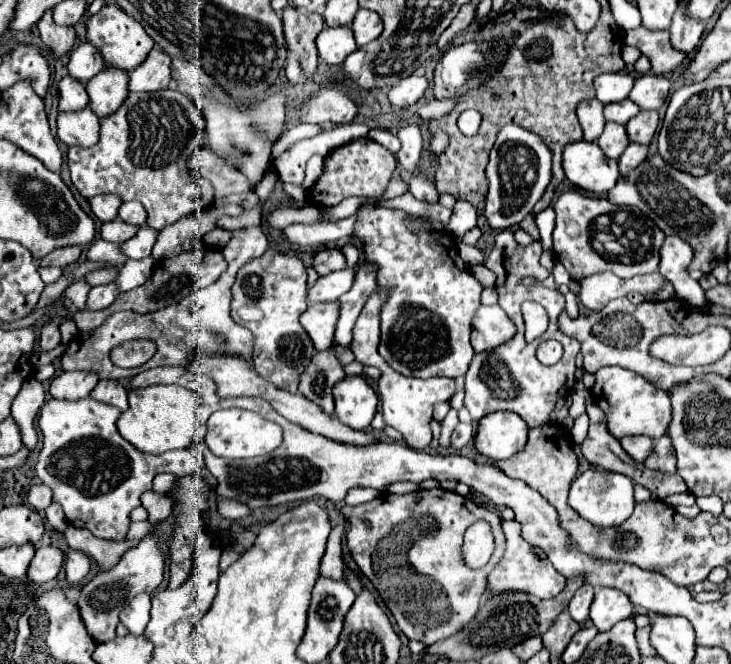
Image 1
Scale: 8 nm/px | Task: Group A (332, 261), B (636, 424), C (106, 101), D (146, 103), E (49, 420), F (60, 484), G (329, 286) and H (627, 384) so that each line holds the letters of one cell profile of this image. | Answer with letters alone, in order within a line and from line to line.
A
B H
C
D
E F
G

